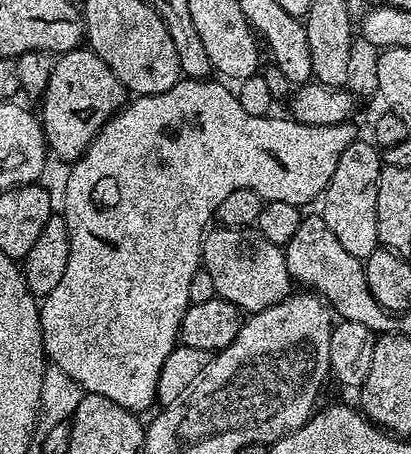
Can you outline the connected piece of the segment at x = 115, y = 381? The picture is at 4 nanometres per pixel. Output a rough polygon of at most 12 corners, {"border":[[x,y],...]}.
{"border":[[182,78],[65,180],[52,367],[142,414],[223,198],[306,206],[359,136]]}

